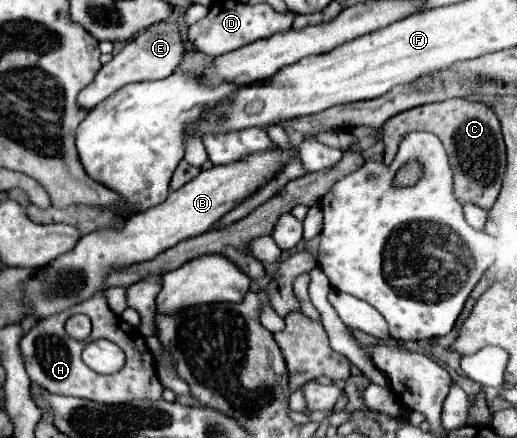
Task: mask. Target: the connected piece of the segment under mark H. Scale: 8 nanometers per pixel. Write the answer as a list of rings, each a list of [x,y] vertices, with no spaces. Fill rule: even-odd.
[[[96,292],[90,300],[84,300],[64,312],[58,312],[54,316],[48,316],[36,322],[30,328],[30,332],[22,338],[20,348],[22,348],[22,358],[24,358],[24,366],[26,366],[30,380],[44,386],[52,394],[78,396],[78,398],[86,398],[98,404],[126,404],[130,400],[160,400],[164,392],[164,386],[154,368],[154,356],[150,354],[146,346],[146,338],[138,332],[138,328],[132,328],[122,318],[110,312],[102,292]],[[78,312],[90,316],[92,320],[92,334],[86,340],[74,340],[66,336],[66,330],[64,330],[64,322]],[[98,338],[106,338],[124,350],[126,366],[124,370],[120,370],[120,374],[100,376],[82,362],[80,354],[84,346]]]

